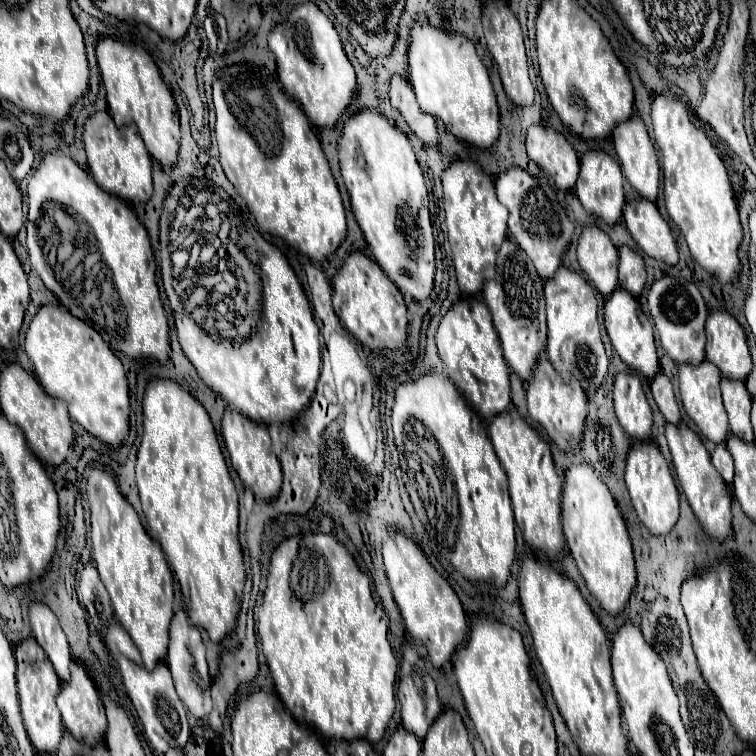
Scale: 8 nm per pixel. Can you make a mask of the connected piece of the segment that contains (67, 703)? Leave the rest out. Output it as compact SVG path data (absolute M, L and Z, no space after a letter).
M77 662L71 664L71 680L69 684L61 686L61 692L57 696L57 708L61 712L63 724L67 728L67 732L71 732L75 736L75 740L87 744L87 746L95 746L105 738L107 732L107 718L105 718L105 708L103 702L95 690L95 684L91 682L91 678L87 676L85 668L79 666Z

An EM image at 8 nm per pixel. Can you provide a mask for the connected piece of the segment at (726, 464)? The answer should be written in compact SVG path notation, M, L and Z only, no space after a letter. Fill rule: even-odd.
M717 444L713 454L711 454L711 460L713 460L713 466L717 468L717 472L721 474L721 478L731 484L733 482L733 458L727 450L725 444Z

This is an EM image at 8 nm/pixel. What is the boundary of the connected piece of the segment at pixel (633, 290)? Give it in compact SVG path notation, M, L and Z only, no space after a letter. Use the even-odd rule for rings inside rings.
M627 246L619 248L619 284L621 284L621 288L627 290L631 296L639 298L645 288L645 282L647 282L647 272L645 272L643 258Z

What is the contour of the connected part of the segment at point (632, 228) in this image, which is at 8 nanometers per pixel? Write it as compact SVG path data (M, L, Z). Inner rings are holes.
M635 198L633 202L629 202L623 212L623 224L647 256L663 260L671 266L677 264L679 256L671 228L653 202L645 198Z

